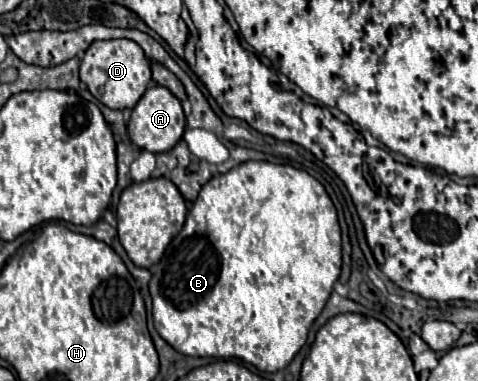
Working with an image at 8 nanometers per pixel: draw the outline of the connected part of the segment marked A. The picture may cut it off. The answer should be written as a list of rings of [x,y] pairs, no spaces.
[[[161,86],[149,88],[141,96],[137,106],[133,108],[133,114],[131,114],[131,120],[127,124],[127,130],[129,130],[131,142],[135,146],[139,146],[141,150],[149,150],[153,154],[171,150],[181,140],[183,130],[185,130],[185,114],[183,114],[181,102],[167,88],[161,88]]]

